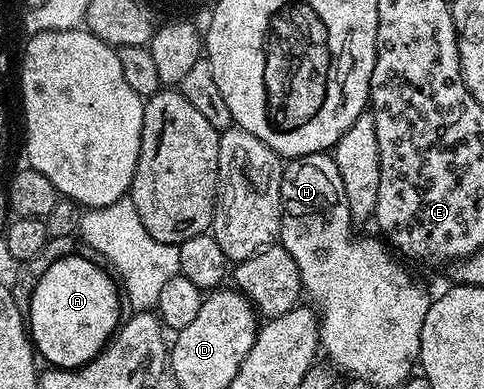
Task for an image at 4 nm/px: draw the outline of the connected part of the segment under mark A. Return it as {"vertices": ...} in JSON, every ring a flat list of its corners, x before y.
{"vertices":[[80,252,68,254,62,260,50,264,50,268,46,268,42,280,38,280,34,288,30,308,26,312,26,326,30,331,30,341,35,353,43,361,45,358,48,361,45,363,52,368,75,370,77,366,85,366,108,345,122,322,122,317,120,318,122,294,113,275,99,261,91,262,90,259,83,258,82,254]]}

